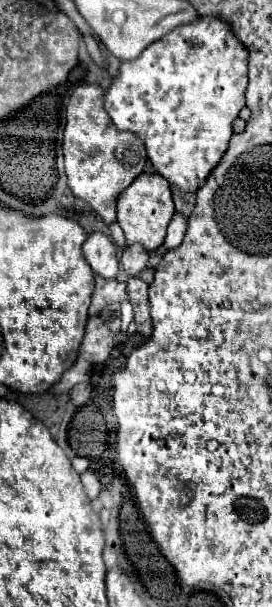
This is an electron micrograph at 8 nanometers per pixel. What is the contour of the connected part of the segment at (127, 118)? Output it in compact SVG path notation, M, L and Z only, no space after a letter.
M199 16L199 20L195 20L193 24L179 26L173 32L159 38L157 42L149 44L135 60L121 60L119 74L115 78L111 78L111 86L105 94L105 112L109 114L109 118L121 132L133 132L135 136L139 136L145 142L147 158L151 160L157 174L161 174L167 182L171 182L181 192L197 192L199 186L203 186L203 182L207 180L211 170L221 162L223 154L227 152L227 144L233 136L233 120L239 116L241 108L245 106L245 88L247 88L247 50L245 50L245 46L231 34L231 30L225 22L215 20L215 16Z

